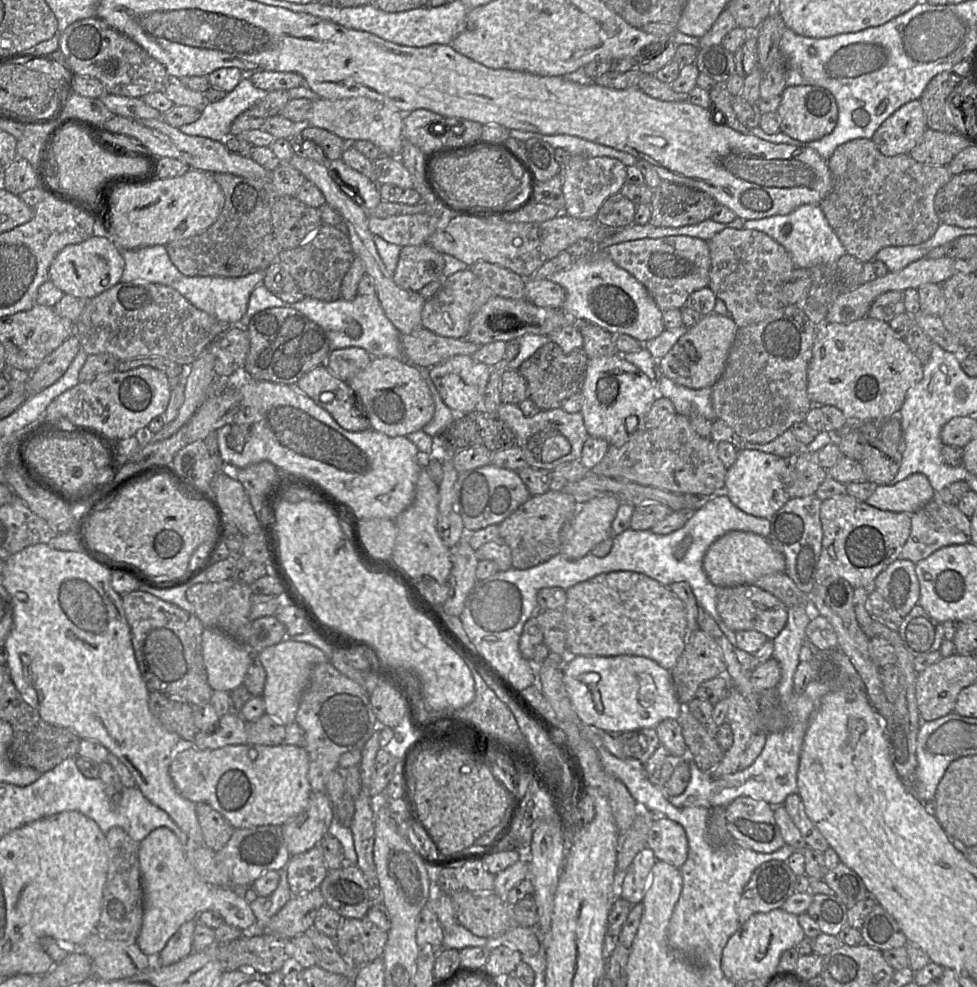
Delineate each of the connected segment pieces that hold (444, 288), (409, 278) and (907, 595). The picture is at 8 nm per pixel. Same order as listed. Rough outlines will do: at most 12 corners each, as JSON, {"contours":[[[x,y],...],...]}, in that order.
{"contours":[[[470,268],[426,300],[422,327],[464,338],[492,290]],[[430,245],[401,248],[392,278],[418,292],[443,277],[442,254]],[[897,559],[874,581],[881,622],[899,626],[919,602],[910,560]]]}

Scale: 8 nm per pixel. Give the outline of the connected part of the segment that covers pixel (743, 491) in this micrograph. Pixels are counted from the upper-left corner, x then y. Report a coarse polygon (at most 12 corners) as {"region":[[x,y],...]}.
{"region":[[739,449],[724,491],[770,519],[789,499],[783,457]]}

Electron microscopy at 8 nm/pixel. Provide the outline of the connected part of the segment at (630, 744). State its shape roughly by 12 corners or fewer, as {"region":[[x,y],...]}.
{"region":[[655,728],[623,732],[626,756],[642,764],[661,746]]}

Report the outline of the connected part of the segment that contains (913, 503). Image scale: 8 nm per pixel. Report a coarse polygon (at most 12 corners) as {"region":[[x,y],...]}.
{"region":[[924,474],[877,485],[864,502],[912,514],[933,498]]}

